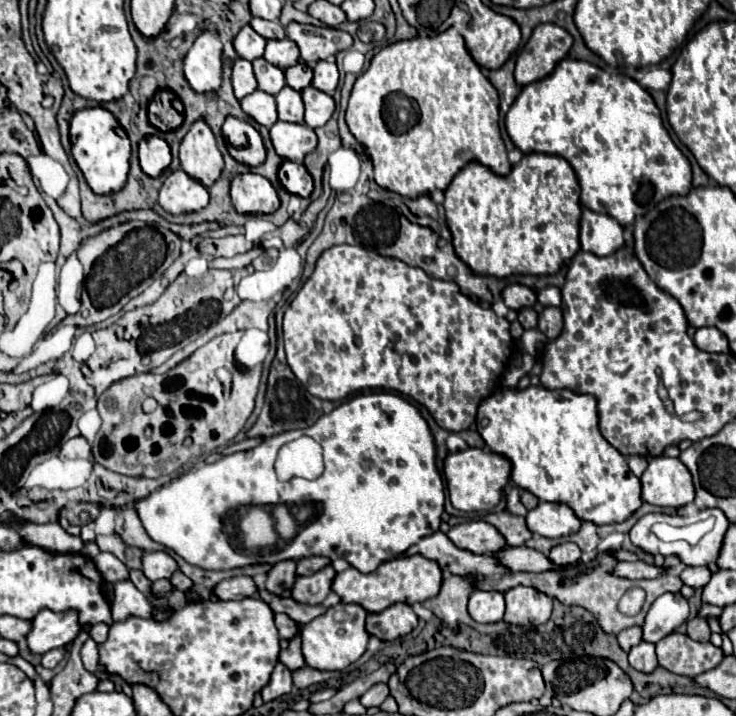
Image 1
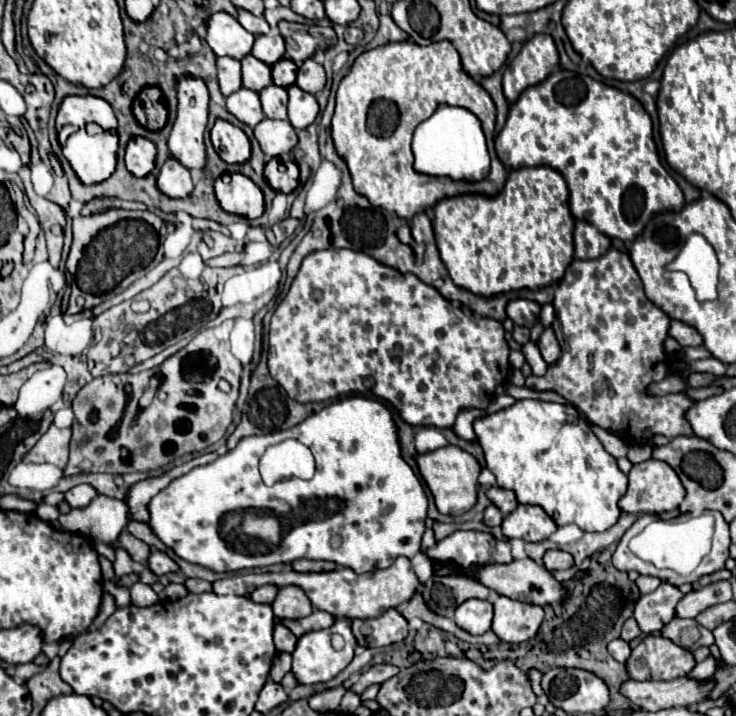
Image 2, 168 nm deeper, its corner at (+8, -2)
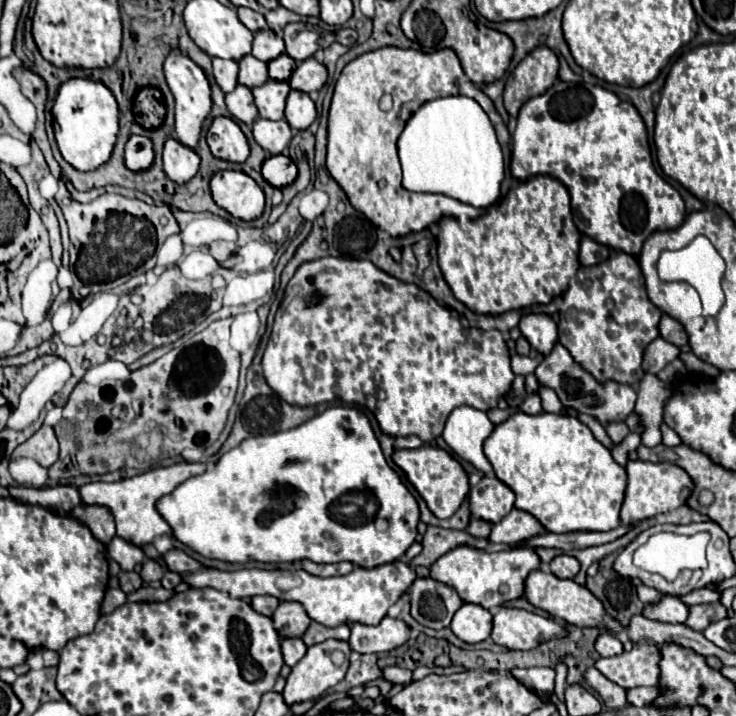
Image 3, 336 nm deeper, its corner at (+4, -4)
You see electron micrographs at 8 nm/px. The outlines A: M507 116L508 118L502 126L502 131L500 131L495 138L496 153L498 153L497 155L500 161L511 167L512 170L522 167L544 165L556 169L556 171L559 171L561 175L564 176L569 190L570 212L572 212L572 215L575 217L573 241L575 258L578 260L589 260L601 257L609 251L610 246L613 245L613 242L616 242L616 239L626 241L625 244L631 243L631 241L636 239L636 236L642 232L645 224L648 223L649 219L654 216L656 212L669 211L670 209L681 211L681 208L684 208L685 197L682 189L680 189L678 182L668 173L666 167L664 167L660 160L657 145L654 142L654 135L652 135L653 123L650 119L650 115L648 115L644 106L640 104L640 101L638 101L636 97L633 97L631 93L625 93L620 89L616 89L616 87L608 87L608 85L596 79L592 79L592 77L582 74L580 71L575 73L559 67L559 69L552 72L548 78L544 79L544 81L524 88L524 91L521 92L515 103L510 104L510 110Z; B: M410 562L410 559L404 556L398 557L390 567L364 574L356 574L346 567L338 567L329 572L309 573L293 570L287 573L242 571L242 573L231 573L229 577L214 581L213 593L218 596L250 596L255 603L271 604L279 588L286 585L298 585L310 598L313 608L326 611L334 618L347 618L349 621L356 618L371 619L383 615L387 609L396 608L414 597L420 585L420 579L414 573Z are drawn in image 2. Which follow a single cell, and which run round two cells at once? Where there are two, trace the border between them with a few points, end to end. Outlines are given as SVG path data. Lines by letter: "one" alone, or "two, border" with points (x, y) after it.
A: two, border (575, 220), (582, 219), (589, 222), (612, 242)
B: two, border (278, 588), (274, 584), (263, 584), (257, 586), (248, 595)

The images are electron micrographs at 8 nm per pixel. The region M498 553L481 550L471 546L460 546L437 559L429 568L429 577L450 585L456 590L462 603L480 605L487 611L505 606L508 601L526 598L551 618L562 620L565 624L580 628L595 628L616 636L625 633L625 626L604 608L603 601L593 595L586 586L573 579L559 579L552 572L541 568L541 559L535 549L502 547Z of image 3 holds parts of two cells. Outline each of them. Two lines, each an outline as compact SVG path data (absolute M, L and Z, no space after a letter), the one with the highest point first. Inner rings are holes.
M460 546L437 559L429 568L429 577L450 585L456 590L462 603L480 605L487 611L505 606L508 601L525 598L525 582L532 571L541 568L541 559L535 549L502 547L498 553L471 546Z
M543 568L530 572L525 582L525 598L546 613L551 618L562 620L565 624L574 625L580 628L595 628L603 630L616 636L625 633L625 626L617 617L613 617L604 608L603 601L593 595L586 586L579 585L573 579L559 579L552 572Z

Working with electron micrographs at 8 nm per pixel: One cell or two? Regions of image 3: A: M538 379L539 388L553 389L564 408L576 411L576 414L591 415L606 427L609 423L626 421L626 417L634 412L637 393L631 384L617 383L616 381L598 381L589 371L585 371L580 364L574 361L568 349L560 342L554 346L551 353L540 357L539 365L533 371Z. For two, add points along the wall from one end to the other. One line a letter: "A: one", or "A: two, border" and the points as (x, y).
A: one

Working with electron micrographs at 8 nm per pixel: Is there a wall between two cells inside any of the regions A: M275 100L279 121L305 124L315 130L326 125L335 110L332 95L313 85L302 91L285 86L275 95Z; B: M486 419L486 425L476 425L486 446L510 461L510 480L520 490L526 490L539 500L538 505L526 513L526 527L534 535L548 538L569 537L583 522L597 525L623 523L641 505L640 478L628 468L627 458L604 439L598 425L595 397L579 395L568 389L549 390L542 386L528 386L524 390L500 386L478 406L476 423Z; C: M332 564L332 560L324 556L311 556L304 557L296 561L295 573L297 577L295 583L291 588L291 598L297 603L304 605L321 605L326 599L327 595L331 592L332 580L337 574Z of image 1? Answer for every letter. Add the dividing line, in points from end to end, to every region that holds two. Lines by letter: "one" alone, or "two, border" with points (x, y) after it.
A: two, border (299, 91), (304, 107), (303, 123)
B: two, border (539, 502), (562, 502), (582, 522)
C: two, border (330, 564), (311, 574), (297, 576)

